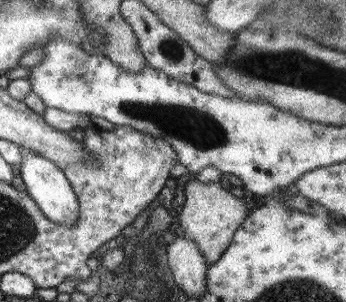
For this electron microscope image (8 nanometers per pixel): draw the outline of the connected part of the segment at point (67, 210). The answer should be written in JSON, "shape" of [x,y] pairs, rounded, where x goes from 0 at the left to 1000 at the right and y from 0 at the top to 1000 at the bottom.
{"shape":[[[72,500],[61,579],[78,619],[78,642],[104,672],[104,682],[121,695],[127,719],[179,752],[214,745],[225,732],[231,685],[225,649],[208,626],[205,606],[194,596],[182,563],[168,560],[130,520],[116,520],[101,503]]]}

